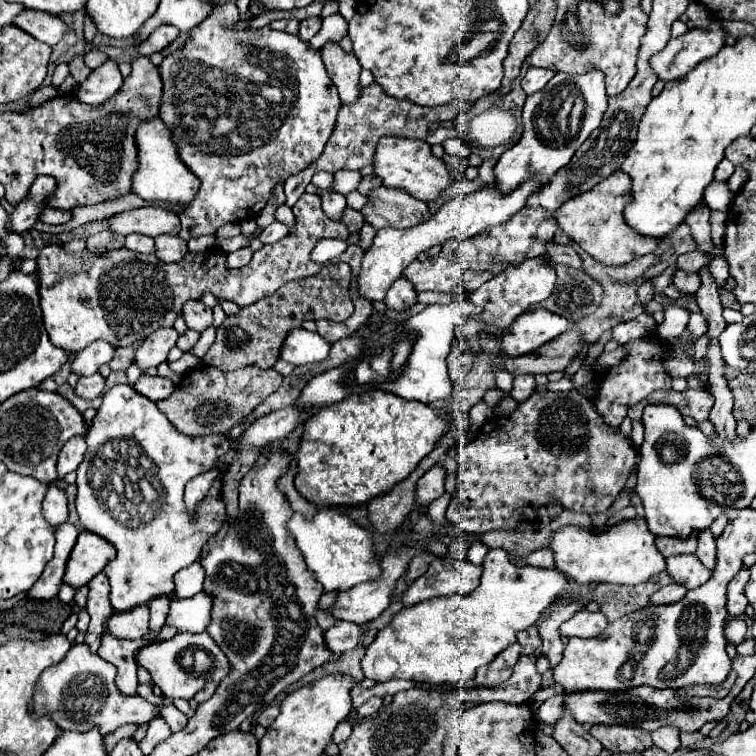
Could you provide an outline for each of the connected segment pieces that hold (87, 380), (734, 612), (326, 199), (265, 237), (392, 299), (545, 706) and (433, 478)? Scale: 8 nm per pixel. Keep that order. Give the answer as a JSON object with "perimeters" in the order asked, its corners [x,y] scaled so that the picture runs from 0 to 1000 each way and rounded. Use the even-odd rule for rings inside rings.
{"perimeters":[[[[128,492],[123,497],[112,497],[112,500],[104,500],[102,511],[99,511],[99,519],[102,524],[112,526],[112,529],[126,529],[139,513],[139,500]]],[[[983,751],[962,778],[962,810],[964,810],[964,817],[980,815],[985,802],[988,802],[988,791],[983,786],[983,778],[985,778],[988,767],[991,767],[991,751]]],[[[427,254],[425,257],[425,270],[427,270],[427,278],[433,280],[433,286],[438,291],[451,291],[454,288],[454,278],[456,278],[456,259],[448,257],[448,254]]],[[[361,294],[361,296],[356,296],[351,304],[345,304],[345,310],[343,310],[343,317],[348,320],[348,323],[356,323],[356,320],[366,320],[366,317],[372,317],[372,315],[377,315],[382,310],[382,302],[377,302],[377,296],[372,296],[372,294]]],[[[536,368],[522,370],[509,392],[509,405],[515,410],[533,415],[533,413],[541,413],[549,402],[552,402],[552,386],[546,384],[546,378]]],[[[731,921],[731,923],[721,926],[721,929],[713,934],[710,950],[713,950],[718,958],[731,960],[731,958],[742,950],[742,939],[745,939],[745,923],[742,923],[742,921]]],[[[575,616],[567,624],[562,624],[557,630],[557,635],[552,638],[552,664],[549,669],[567,669],[575,659],[586,656],[586,638],[589,638],[589,619],[586,616]]]]}

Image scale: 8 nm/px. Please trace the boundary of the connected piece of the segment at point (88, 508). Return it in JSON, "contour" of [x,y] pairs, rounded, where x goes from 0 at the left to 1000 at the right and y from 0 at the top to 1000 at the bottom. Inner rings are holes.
{"contour":[[[155,508],[136,524],[136,534],[128,542],[128,550],[123,553],[123,561],[112,582],[115,582],[115,598],[110,614],[102,619],[102,680],[115,704],[139,712],[155,728],[152,741],[147,741],[136,754],[147,772],[144,791],[149,804],[155,810],[165,810],[208,788],[229,786],[231,757],[255,746],[266,735],[269,722],[282,712],[282,693],[287,693],[290,704],[300,685],[298,664],[292,656],[292,640],[287,635],[276,648],[274,669],[263,669],[258,685],[247,677],[242,664],[245,640],[255,630],[282,619],[290,622],[290,632],[295,635],[303,616],[290,614],[290,606],[306,595],[303,579],[298,574],[255,579],[242,571],[234,571],[234,566],[229,566],[229,561],[210,545],[205,532],[179,519],[179,513],[171,508]],[[144,606],[152,608],[152,616],[144,616],[142,611]],[[194,646],[197,656],[189,653]]]}

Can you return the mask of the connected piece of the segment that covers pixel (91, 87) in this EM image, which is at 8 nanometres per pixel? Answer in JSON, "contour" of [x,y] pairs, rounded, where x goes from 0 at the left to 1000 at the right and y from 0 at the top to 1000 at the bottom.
{"contour":[[[144,79],[136,87],[126,90],[115,106],[102,111],[99,130],[107,132],[110,138],[131,140],[139,132],[144,132],[160,116],[160,111],[163,111],[163,103],[155,85],[152,79]]]}

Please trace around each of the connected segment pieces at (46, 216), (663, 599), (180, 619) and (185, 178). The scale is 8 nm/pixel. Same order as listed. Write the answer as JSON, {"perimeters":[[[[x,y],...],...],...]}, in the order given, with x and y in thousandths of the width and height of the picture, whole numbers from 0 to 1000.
{"perimeters":[[[[61,275],[56,279],[52,291],[67,298],[86,296],[93,291],[93,280]]],[[[885,772],[885,775],[874,778],[872,783],[866,783],[866,786],[861,788],[861,796],[864,796],[864,799],[890,799],[890,796],[901,794],[906,786],[909,786],[909,778],[906,778],[906,775]]],[[[263,783],[255,791],[226,794],[221,828],[234,828],[237,836],[271,836],[279,820],[282,788]]],[[[213,156],[194,159],[181,169],[181,193],[184,193],[184,222],[176,233],[176,254],[189,265],[221,265],[242,272],[253,270],[266,241],[237,212],[231,190],[224,180],[224,169],[218,169]]]]}

